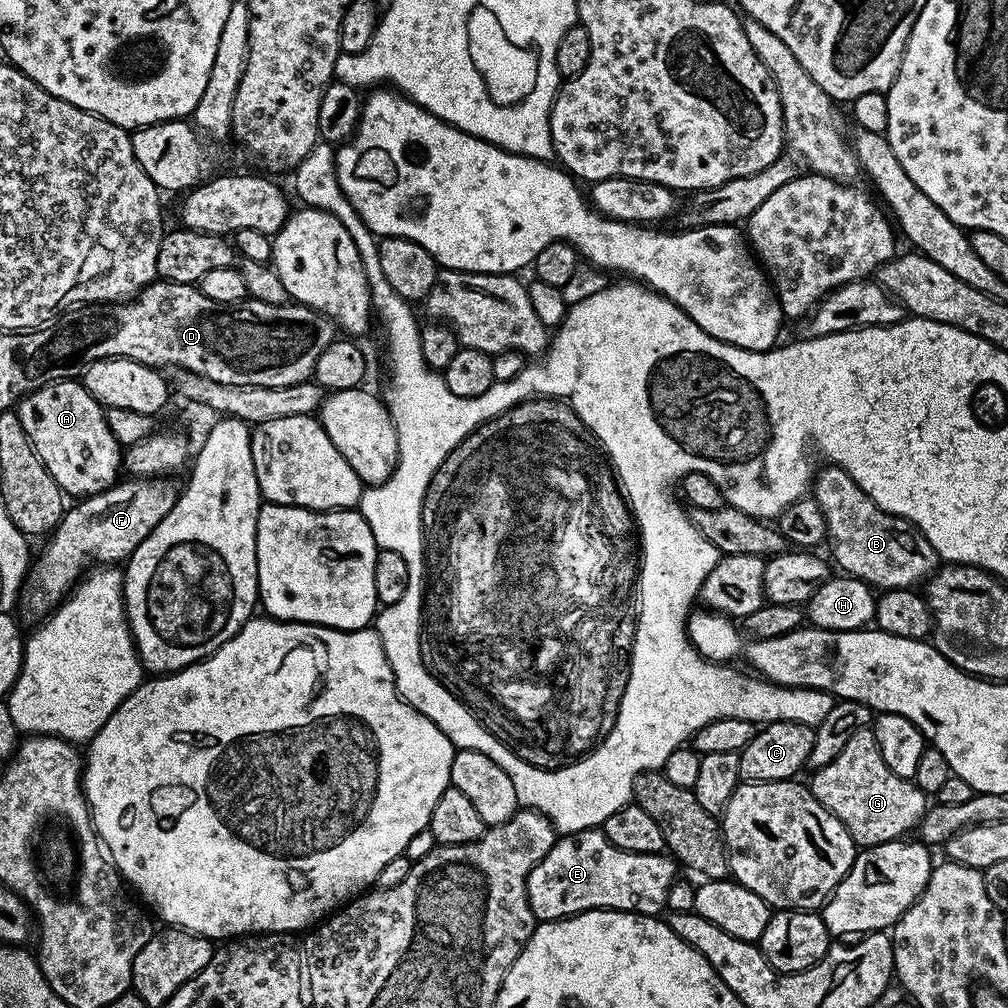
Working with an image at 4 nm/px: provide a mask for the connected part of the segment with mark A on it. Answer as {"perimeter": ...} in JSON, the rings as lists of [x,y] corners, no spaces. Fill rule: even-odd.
{"perimeter":[[[79,379],[58,380],[34,390],[20,401],[18,411],[22,418],[22,430],[26,430],[38,458],[46,466],[46,470],[50,470],[54,482],[58,482],[58,486],[69,497],[93,496],[117,483],[121,475],[119,472],[122,472],[122,445],[110,430],[105,405],[95,400]]]}

